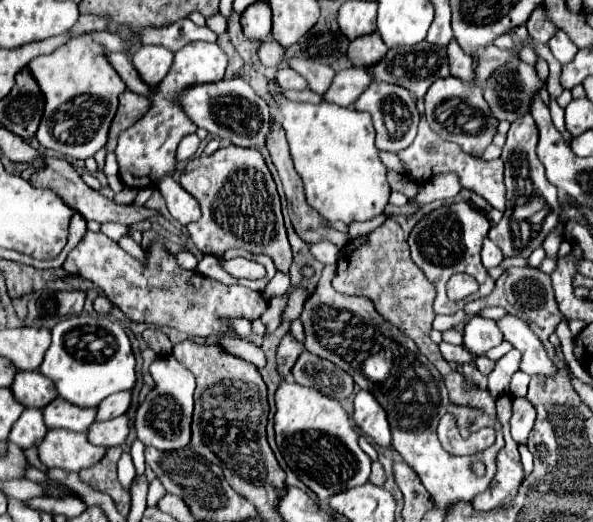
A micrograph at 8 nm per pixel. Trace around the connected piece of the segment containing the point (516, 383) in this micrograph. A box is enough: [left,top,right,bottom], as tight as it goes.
[511,370,531,397]

